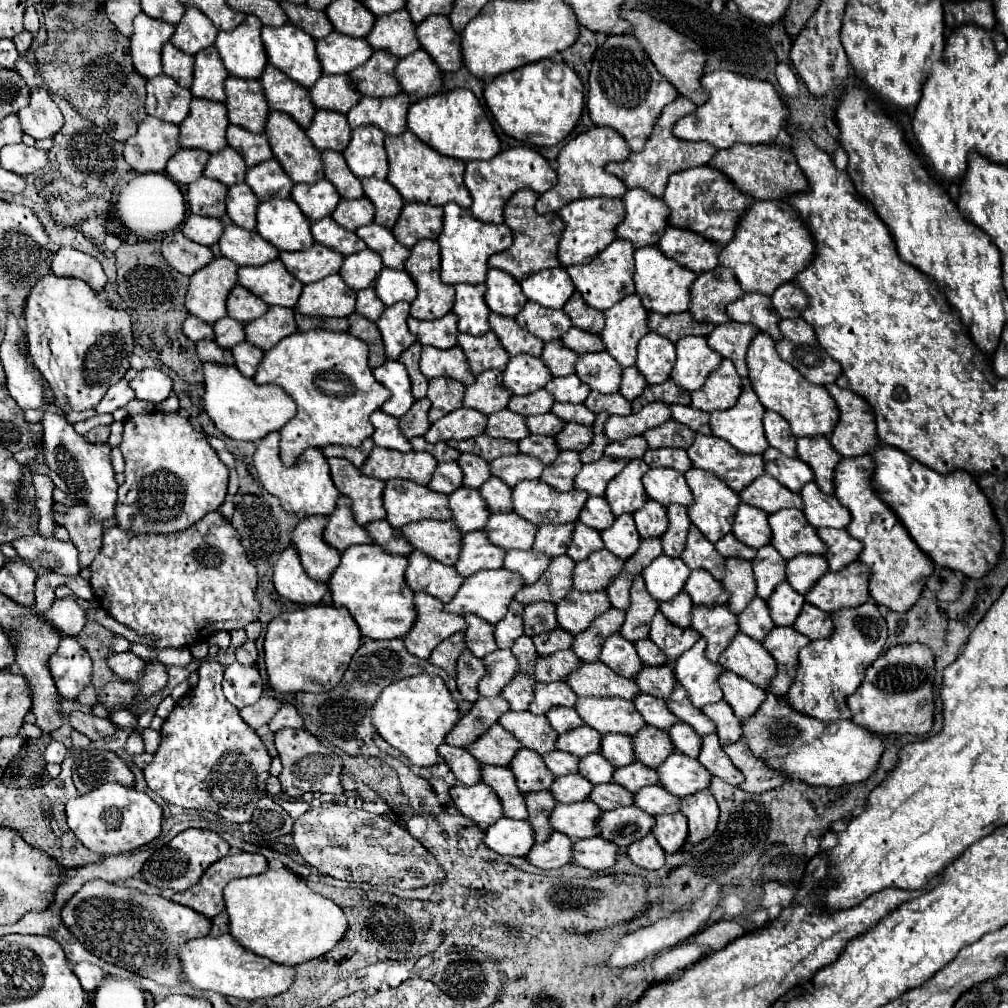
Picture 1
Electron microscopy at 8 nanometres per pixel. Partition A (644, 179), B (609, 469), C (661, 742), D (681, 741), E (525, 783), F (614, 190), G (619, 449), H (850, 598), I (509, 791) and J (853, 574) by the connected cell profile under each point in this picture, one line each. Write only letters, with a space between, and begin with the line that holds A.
A
B
C
D
E
F
G
H J
I

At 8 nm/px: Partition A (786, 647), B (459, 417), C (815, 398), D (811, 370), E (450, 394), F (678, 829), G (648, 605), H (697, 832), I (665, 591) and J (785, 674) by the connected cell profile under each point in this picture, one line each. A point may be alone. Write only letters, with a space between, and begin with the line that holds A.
A J
B
C
D
E
F
G
H
I

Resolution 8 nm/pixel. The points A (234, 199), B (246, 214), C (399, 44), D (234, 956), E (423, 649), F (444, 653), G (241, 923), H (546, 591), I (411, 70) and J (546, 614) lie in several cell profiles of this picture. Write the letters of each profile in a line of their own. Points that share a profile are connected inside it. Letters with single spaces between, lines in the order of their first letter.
A B
C
D
E
F
G
H
I
J

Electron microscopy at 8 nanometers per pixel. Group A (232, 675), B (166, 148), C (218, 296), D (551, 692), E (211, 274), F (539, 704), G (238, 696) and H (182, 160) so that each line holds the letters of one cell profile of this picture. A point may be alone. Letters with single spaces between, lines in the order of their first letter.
A G
B
C E
D F
H

